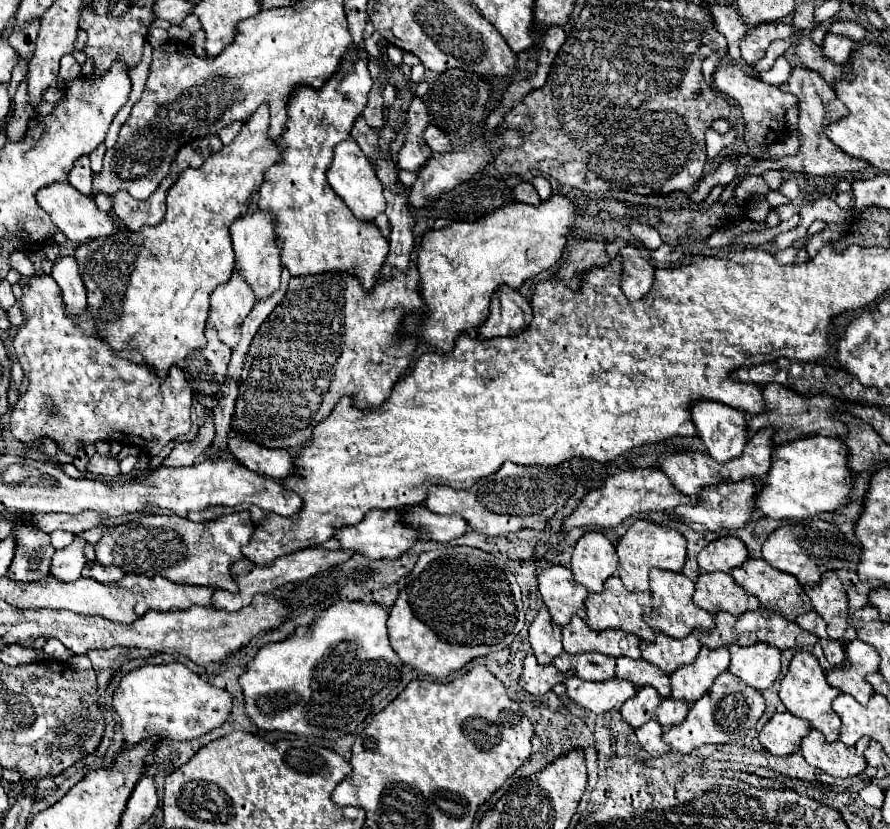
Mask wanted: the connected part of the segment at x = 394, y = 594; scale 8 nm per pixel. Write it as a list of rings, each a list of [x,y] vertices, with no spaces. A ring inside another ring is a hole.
[[[392,583],[390,587],[384,587],[384,589],[374,591],[374,601],[378,601],[386,609],[390,609],[396,599],[398,599],[398,585],[396,583]]]

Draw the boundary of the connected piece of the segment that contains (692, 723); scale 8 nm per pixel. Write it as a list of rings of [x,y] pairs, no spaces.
[[[726,671],[714,681],[714,685],[702,695],[702,699],[690,705],[690,711],[682,723],[664,731],[662,739],[678,753],[690,753],[692,749],[708,743],[734,743],[756,725],[762,713],[764,713],[762,693]]]

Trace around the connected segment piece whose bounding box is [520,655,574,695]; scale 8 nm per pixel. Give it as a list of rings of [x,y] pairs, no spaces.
[[[528,655],[524,659],[524,673],[520,677],[520,685],[522,685],[522,689],[526,689],[532,695],[544,695],[556,683],[562,683],[572,675],[574,675],[572,669],[562,673],[552,663],[550,665],[540,665],[534,655]]]

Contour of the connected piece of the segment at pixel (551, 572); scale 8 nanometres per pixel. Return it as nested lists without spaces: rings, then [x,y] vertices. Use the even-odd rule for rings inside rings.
[[[552,565],[538,571],[540,595],[552,615],[552,623],[564,627],[572,615],[585,619],[586,587],[578,585],[572,571],[564,565]]]

